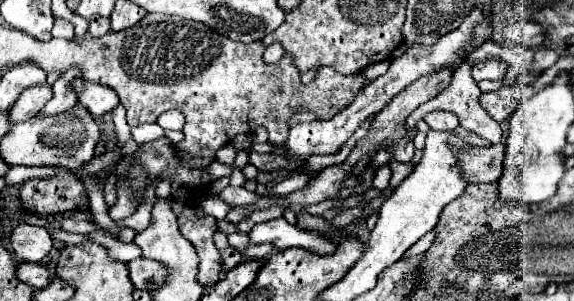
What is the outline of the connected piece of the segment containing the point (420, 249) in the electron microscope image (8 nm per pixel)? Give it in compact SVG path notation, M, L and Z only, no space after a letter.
M429 232L429 234L425 234L411 250L407 250L407 254L403 254L403 256L407 256L407 258L413 258L413 256L421 256L421 254L425 254L427 250L429 250L429 246L433 244L433 238L435 238L435 232Z

